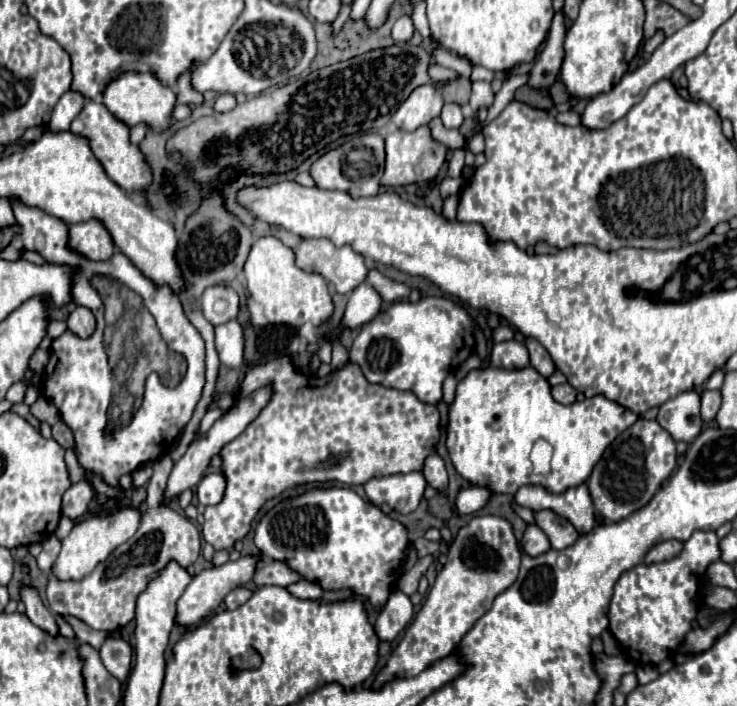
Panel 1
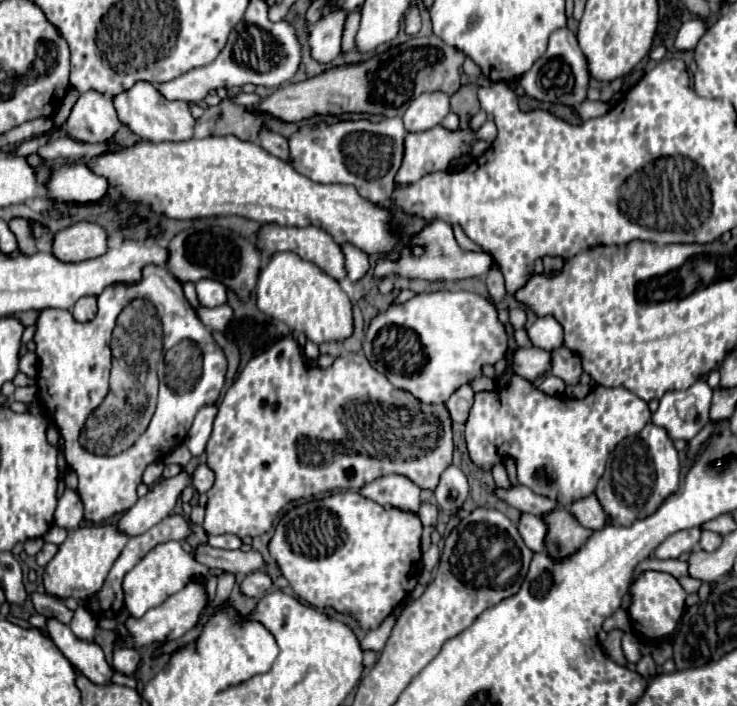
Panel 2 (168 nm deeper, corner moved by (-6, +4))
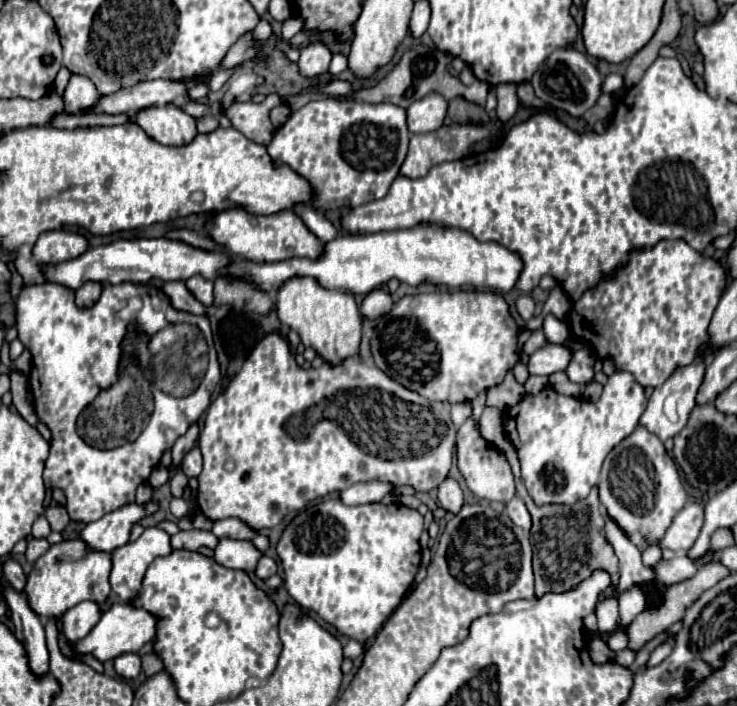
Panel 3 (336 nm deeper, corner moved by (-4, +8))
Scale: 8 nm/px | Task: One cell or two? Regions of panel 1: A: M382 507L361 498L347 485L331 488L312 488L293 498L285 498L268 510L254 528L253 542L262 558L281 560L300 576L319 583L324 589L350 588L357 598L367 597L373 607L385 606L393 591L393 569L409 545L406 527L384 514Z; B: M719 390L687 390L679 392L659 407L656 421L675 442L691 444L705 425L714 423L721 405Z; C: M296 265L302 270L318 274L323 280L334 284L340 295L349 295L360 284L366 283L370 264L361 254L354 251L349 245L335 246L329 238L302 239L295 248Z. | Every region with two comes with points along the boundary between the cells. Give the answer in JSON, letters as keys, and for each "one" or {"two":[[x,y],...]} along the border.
{"A":"one","B":{"two":[[699,390],[700,417],[704,425]]},"C":"one"}

